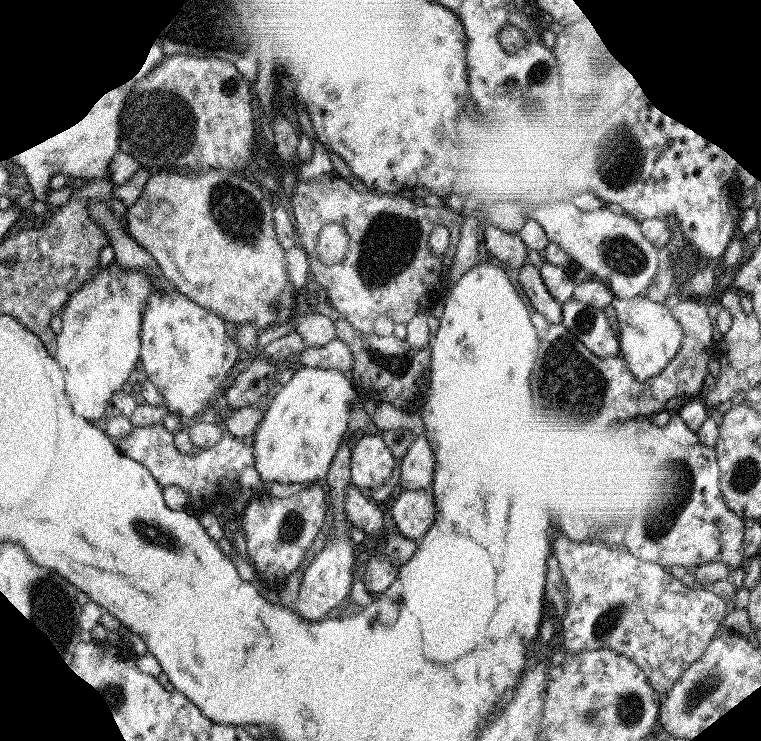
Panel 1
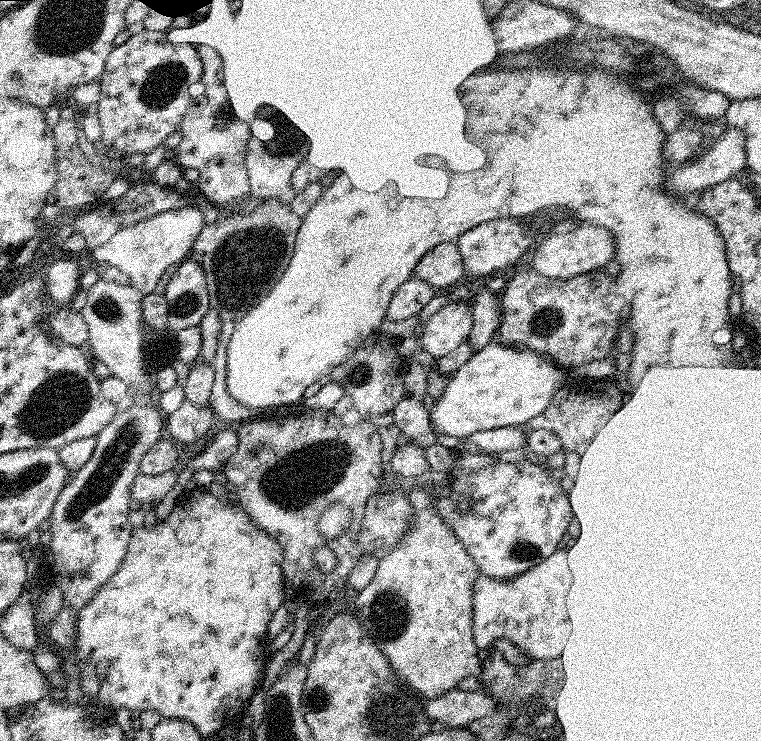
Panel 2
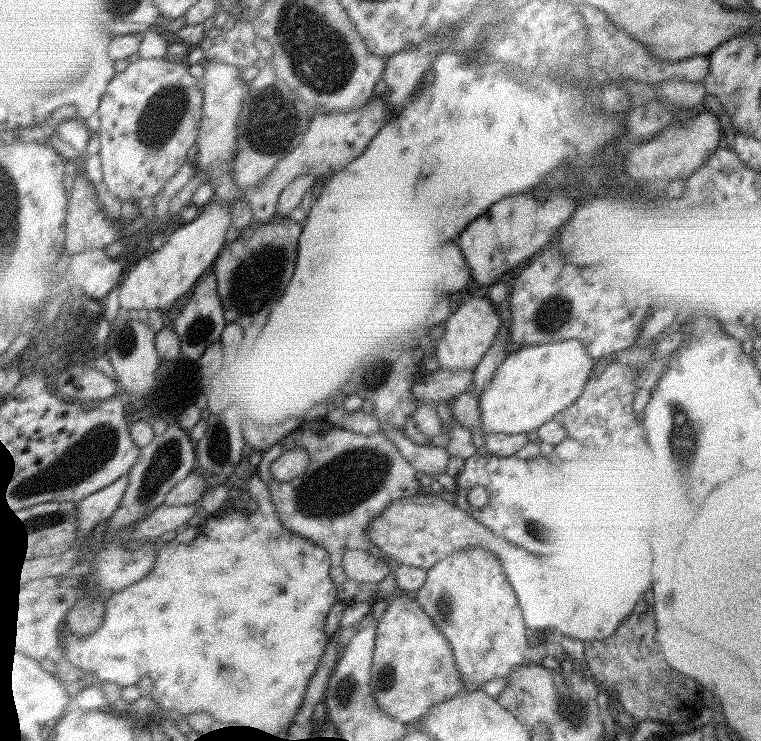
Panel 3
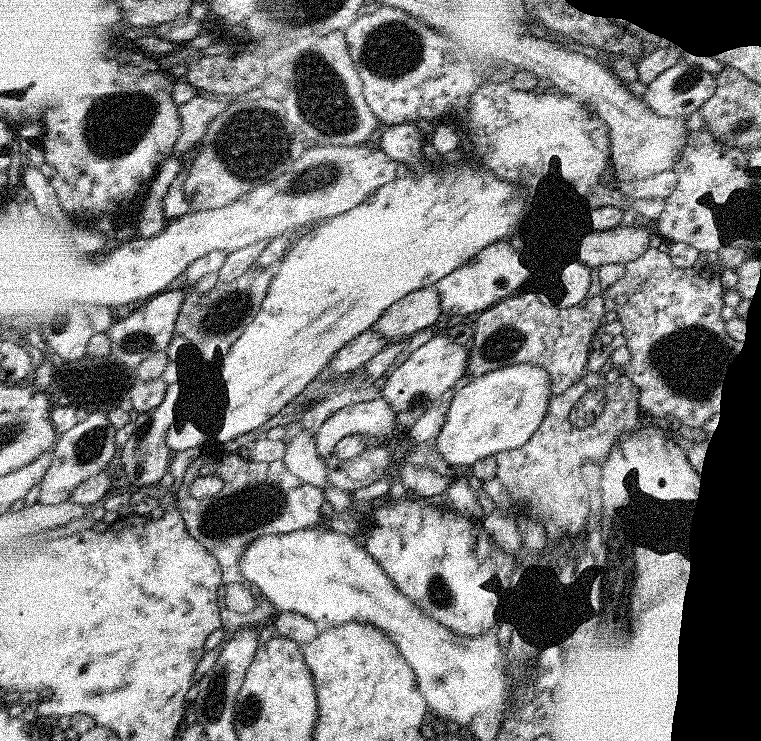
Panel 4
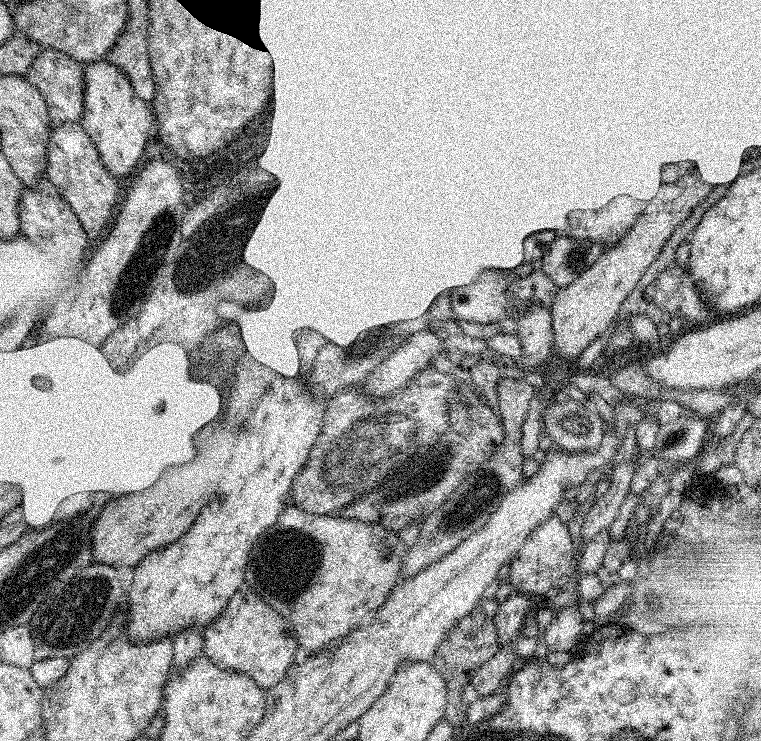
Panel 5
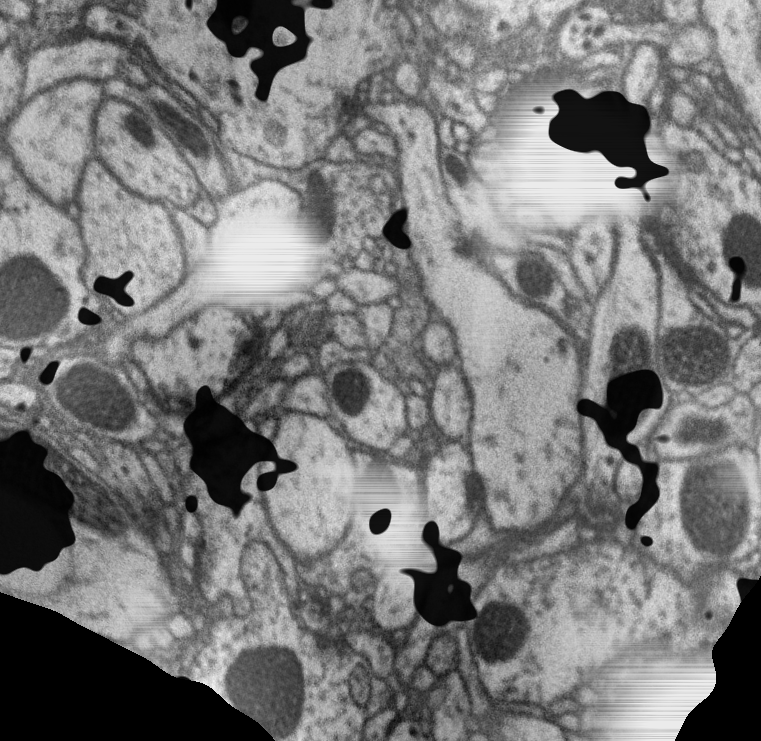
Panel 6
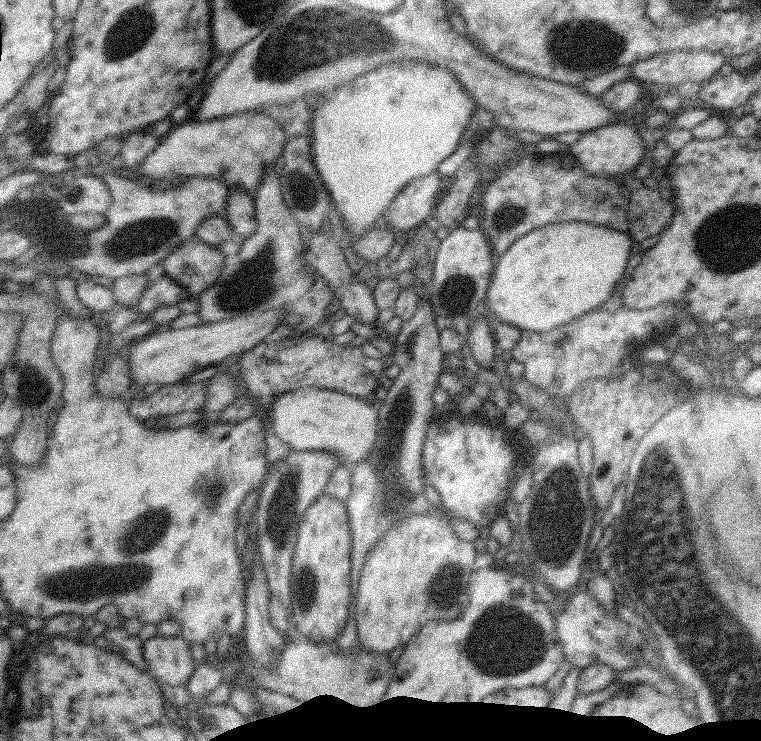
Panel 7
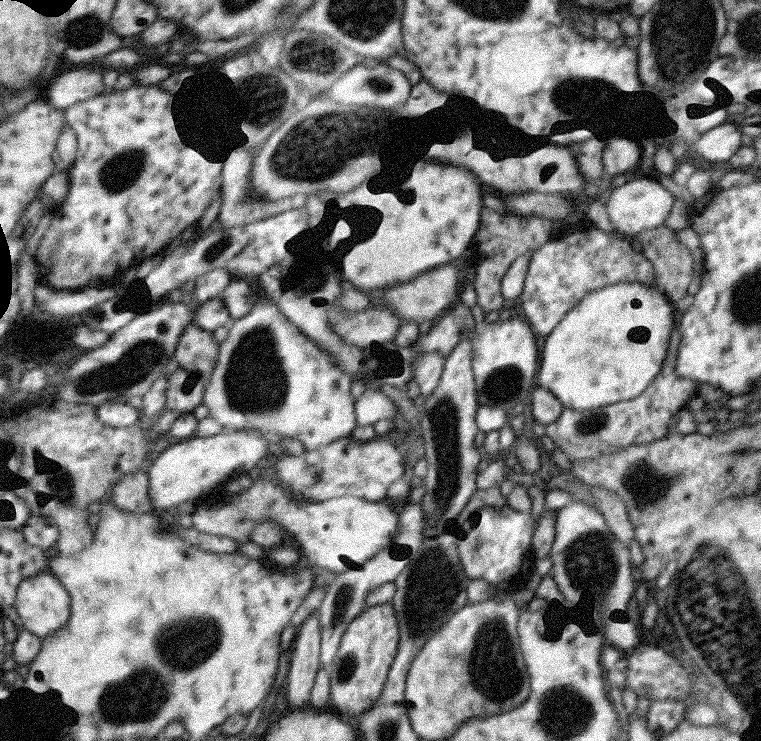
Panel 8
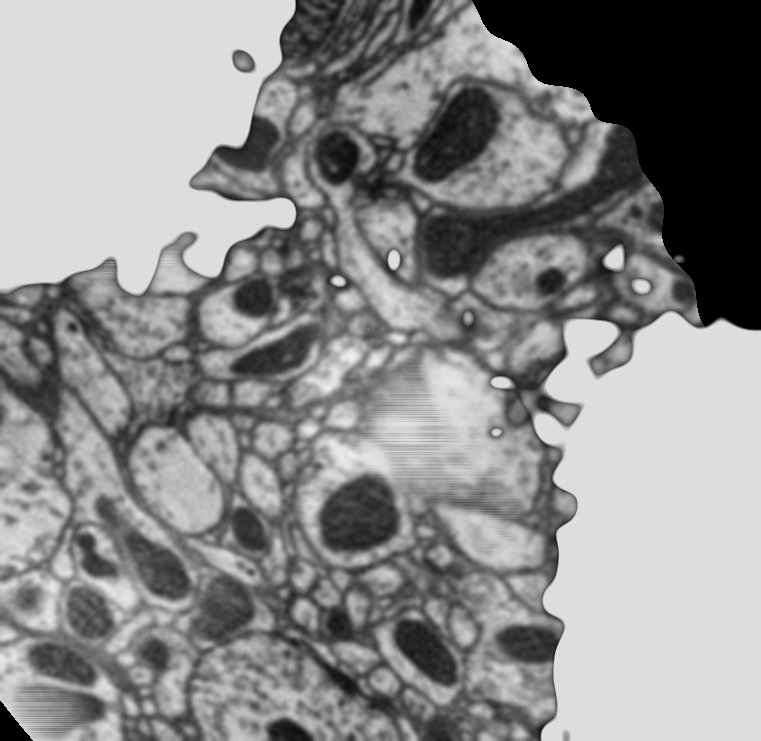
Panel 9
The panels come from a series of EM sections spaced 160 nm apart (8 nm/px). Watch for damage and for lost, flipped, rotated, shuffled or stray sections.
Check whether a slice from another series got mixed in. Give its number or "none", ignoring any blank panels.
5

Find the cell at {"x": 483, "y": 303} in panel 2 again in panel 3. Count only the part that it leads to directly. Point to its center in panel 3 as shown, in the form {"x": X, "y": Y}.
{"x": 483, "y": 374}

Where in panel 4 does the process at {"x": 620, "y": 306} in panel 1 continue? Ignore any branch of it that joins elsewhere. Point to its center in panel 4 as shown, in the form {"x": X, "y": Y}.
{"x": 333, "y": 180}

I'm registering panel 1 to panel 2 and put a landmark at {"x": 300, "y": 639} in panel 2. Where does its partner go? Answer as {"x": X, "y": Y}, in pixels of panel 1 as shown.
{"x": 285, "y": 128}

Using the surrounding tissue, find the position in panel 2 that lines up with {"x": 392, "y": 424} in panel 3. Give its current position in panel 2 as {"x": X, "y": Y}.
{"x": 372, "y": 411}

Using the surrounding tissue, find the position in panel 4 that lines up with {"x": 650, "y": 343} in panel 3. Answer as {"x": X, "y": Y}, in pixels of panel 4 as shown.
{"x": 585, "y": 390}

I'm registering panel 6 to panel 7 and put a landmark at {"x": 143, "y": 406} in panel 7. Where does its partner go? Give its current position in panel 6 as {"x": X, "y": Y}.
{"x": 376, "y": 86}

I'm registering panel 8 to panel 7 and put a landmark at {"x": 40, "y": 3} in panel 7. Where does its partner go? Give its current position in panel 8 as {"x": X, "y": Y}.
{"x": 33, "y": 133}

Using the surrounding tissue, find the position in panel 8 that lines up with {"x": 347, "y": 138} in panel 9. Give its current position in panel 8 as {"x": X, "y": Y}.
{"x": 580, "y": 575}

